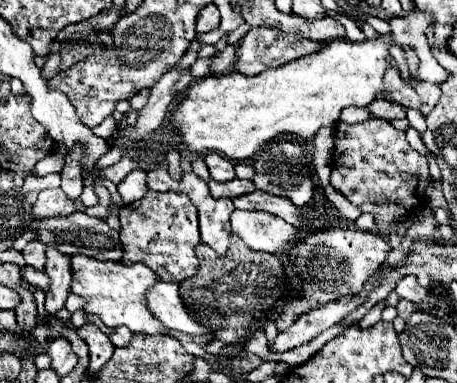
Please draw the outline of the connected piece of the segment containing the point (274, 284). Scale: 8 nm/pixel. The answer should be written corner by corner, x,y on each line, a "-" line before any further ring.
230,234
230,248
226,256
216,256
206,244
196,246
196,256
200,260
198,274
180,282
182,300
192,316
196,316
208,328
220,328
216,338
224,344
248,342
256,328
266,320
278,318
282,306
290,300
292,288
286,276
286,254
268,254
248,248
240,236

